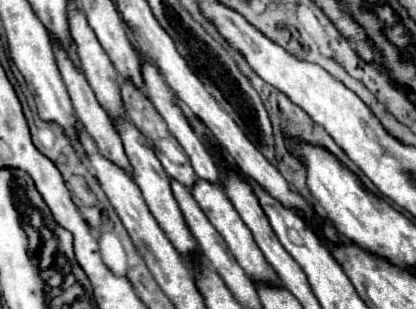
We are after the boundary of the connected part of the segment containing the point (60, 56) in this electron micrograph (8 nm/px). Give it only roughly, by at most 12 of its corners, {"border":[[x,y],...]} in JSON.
{"border":[[54,42],[78,120],[98,152],[132,174],[122,140],[84,74]]}

